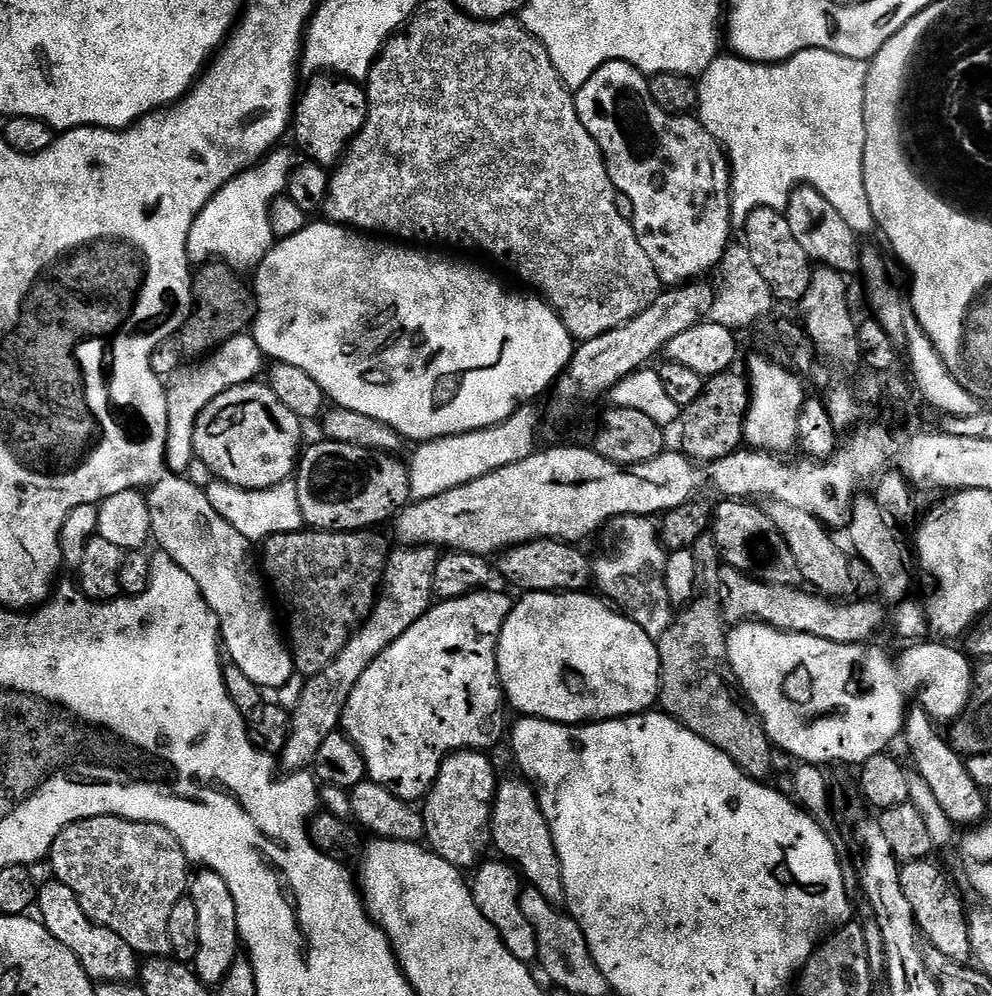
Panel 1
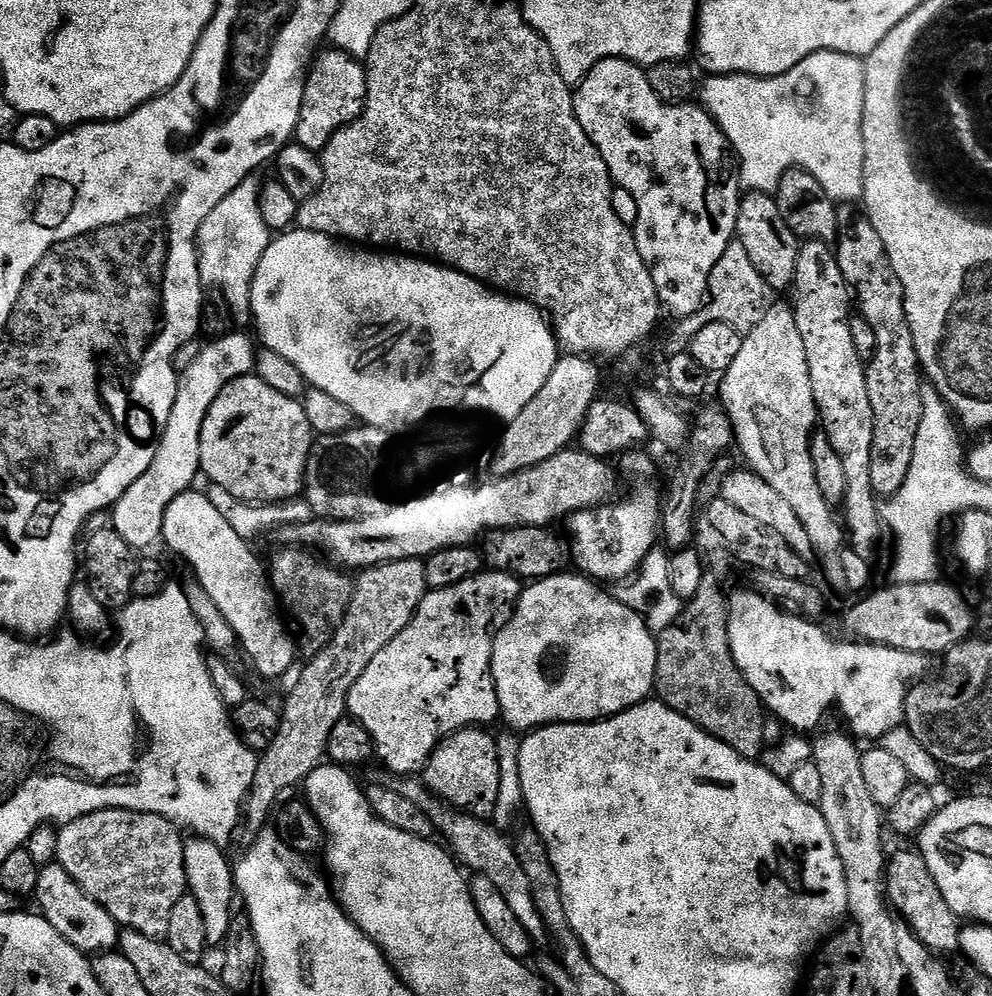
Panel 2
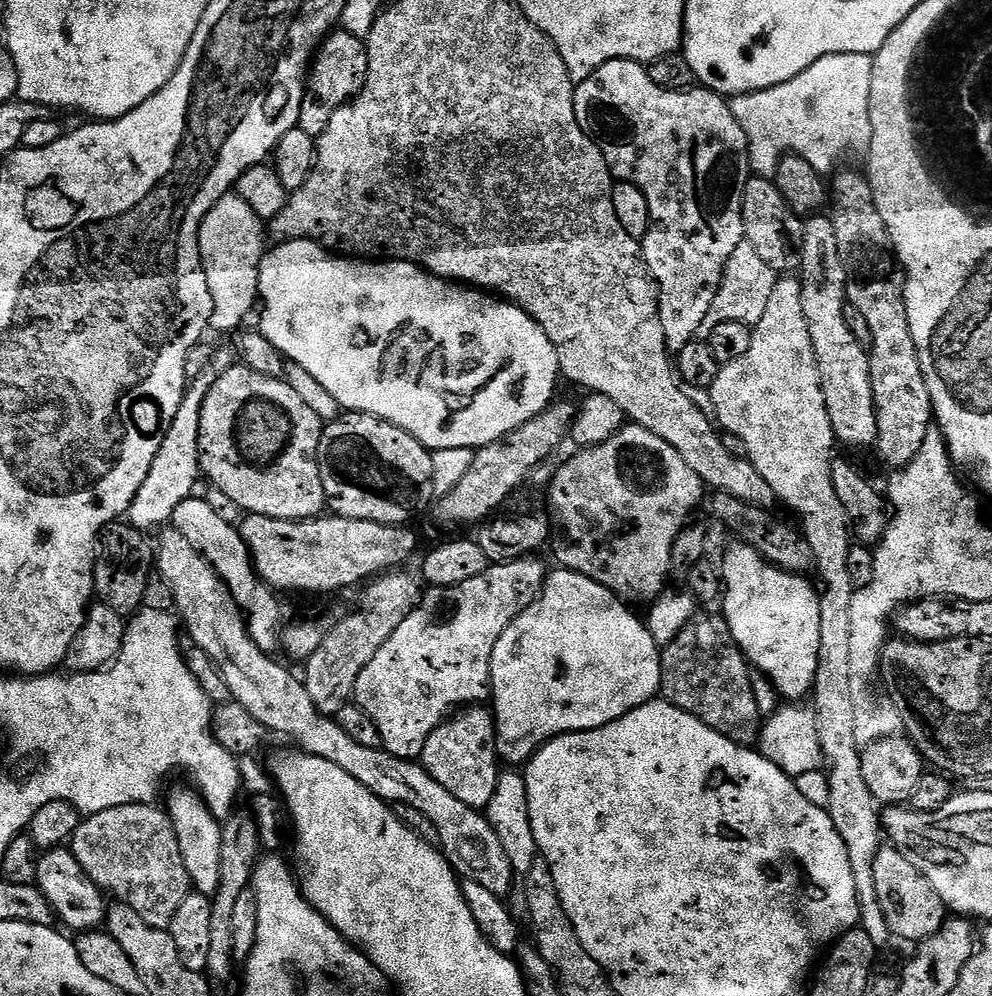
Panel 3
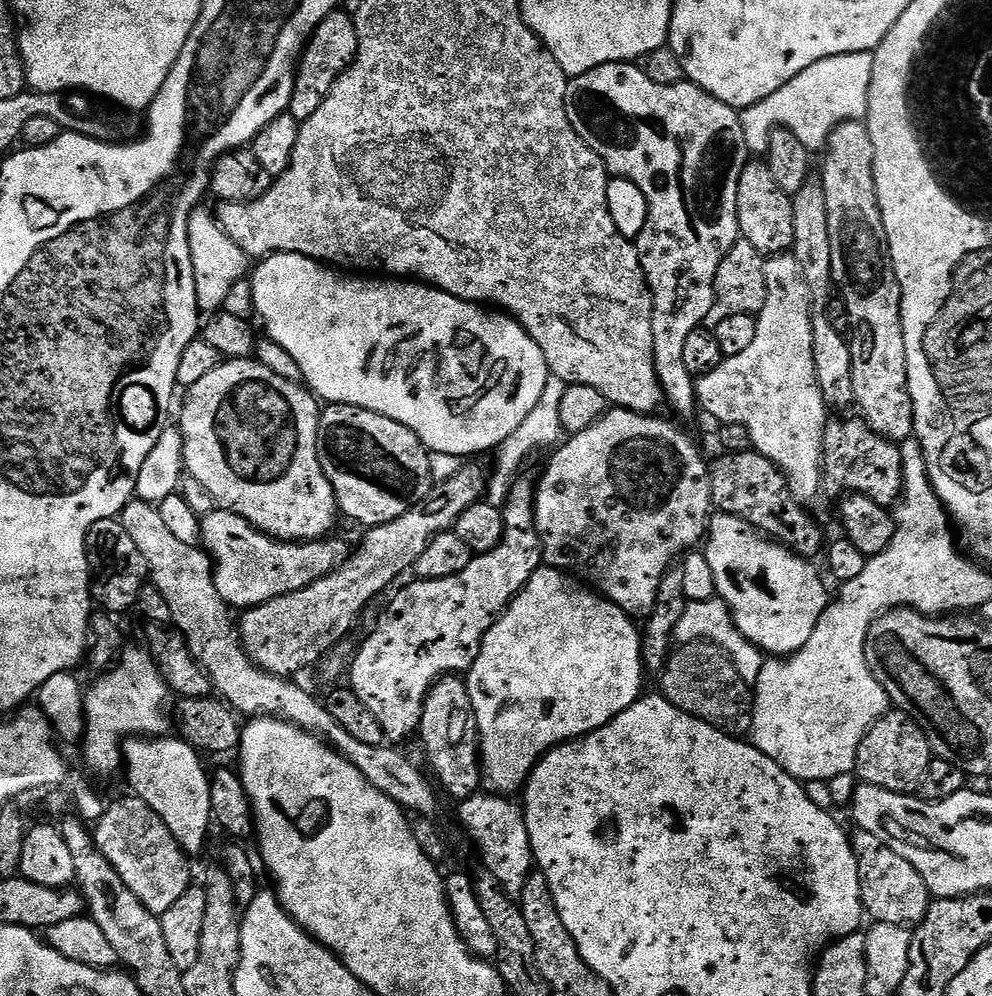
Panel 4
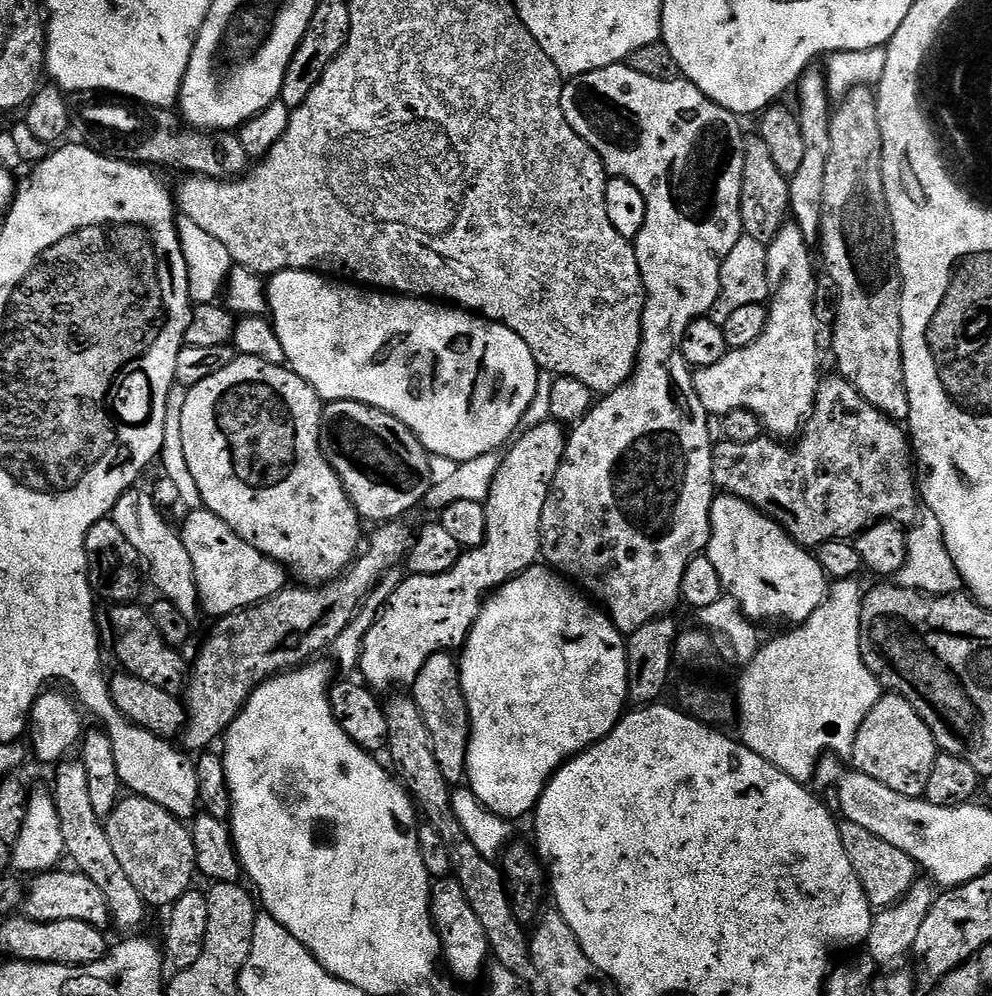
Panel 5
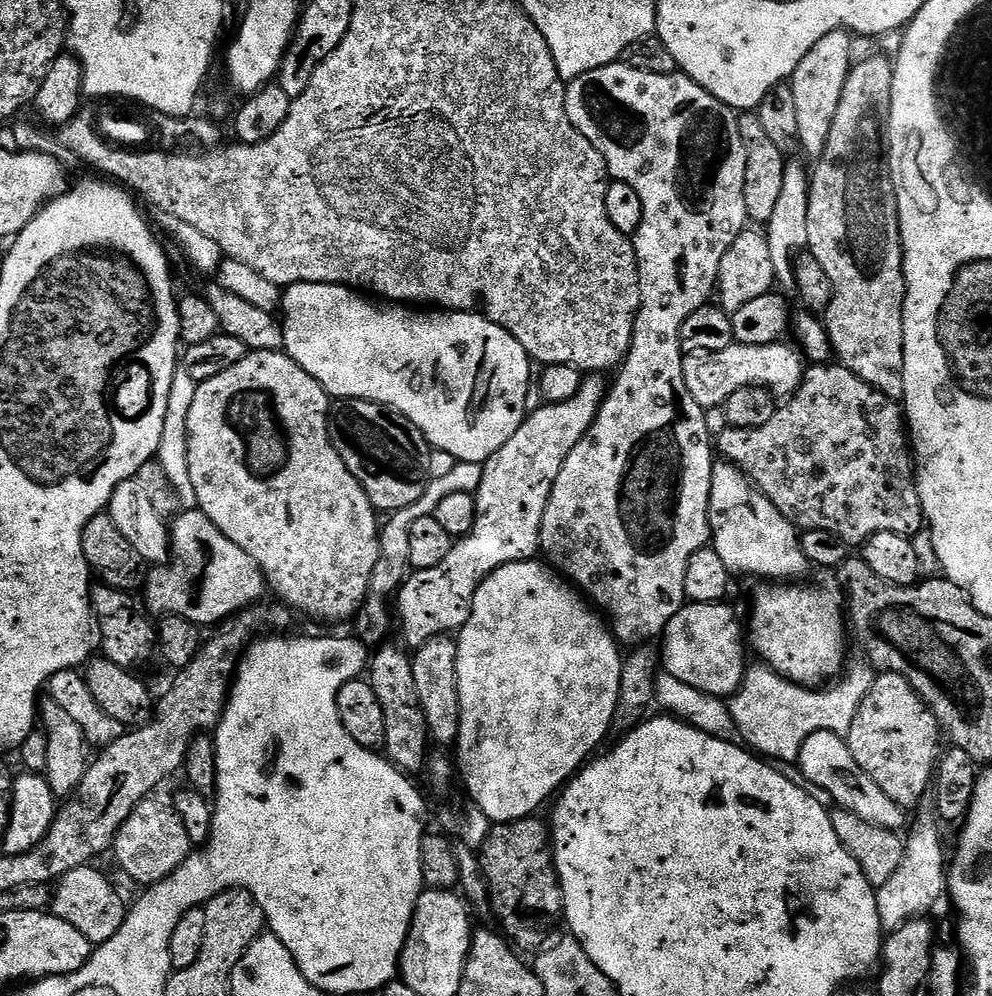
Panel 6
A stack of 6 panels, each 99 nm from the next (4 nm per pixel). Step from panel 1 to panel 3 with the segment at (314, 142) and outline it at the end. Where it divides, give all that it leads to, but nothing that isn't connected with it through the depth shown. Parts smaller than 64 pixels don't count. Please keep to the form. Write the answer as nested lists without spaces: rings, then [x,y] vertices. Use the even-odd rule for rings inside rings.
[[[343,30],[329,32],[324,43],[316,49],[308,70],[298,127],[306,130],[306,134],[319,138],[326,126],[330,126],[330,118],[334,118],[334,112],[350,103],[364,89],[367,73],[367,43],[361,37]]]

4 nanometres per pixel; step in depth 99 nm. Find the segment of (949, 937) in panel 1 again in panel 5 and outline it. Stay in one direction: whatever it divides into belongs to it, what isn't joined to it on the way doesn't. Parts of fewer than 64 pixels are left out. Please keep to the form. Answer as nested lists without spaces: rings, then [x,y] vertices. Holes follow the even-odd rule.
[[[841,819],[839,826],[842,850],[846,850],[846,858],[850,858],[850,866],[854,866],[854,874],[858,874],[858,882],[862,882],[862,890],[873,909],[886,909],[903,900],[912,885],[918,880],[918,874],[916,874],[916,872],[918,873],[918,865],[912,861],[910,854],[906,854],[906,850],[898,850],[898,846],[890,846],[890,842],[878,838],[878,834],[870,834],[870,830],[866,830],[849,820]]]

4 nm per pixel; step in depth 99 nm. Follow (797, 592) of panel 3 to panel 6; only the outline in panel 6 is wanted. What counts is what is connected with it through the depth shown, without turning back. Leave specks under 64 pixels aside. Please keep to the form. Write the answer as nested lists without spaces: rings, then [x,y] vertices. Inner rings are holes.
[[[716,462],[712,466],[710,490],[711,547],[726,562],[728,571],[740,576],[760,576],[764,582],[796,582],[810,568],[800,549],[801,533],[784,517],[782,510],[756,489],[755,484],[733,464]]]

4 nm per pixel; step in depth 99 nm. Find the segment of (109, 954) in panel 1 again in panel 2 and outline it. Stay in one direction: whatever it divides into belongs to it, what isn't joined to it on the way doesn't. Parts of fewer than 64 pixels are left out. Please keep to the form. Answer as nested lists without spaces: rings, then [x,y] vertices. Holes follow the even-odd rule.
[[[55,862],[46,863],[38,874],[38,886],[34,903],[37,904],[39,915],[44,917],[70,946],[74,946],[79,952],[85,954],[99,954],[113,951],[120,943],[121,927],[114,918],[102,906],[98,906],[76,882],[66,874],[61,864]]]

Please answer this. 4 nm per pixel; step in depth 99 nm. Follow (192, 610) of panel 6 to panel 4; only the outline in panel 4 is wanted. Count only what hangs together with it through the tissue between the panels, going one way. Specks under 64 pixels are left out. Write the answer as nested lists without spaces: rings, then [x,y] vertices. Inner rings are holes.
[[[213,510],[199,521],[199,525],[200,540],[212,557],[218,594],[222,594],[224,601],[236,610],[256,608],[279,596],[309,588],[336,571],[350,555],[350,548],[344,540],[273,540],[246,522],[246,518],[223,510]]]

